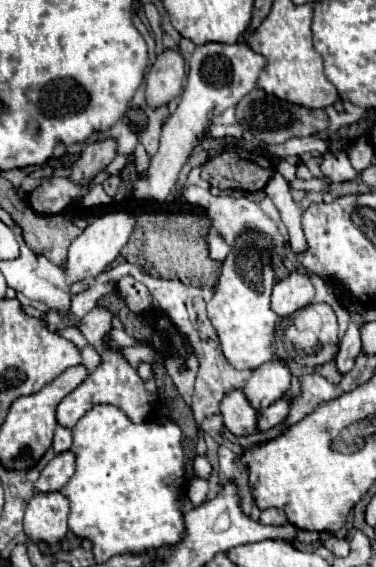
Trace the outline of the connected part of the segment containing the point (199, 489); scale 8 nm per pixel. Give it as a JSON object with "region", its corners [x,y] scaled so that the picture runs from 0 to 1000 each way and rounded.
{"region":[[[513,843],[513,847],[503,850],[497,875],[503,875],[503,882],[508,882],[519,892],[529,892],[529,889],[540,889],[540,885],[545,885],[551,864],[556,864],[551,847],[540,847],[540,843]]]}

